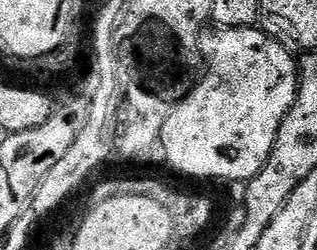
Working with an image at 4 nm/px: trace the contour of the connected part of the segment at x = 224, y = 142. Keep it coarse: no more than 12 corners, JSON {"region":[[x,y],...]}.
{"region":[[260,27],[201,35],[161,132],[185,177],[247,183],[297,102]]}

